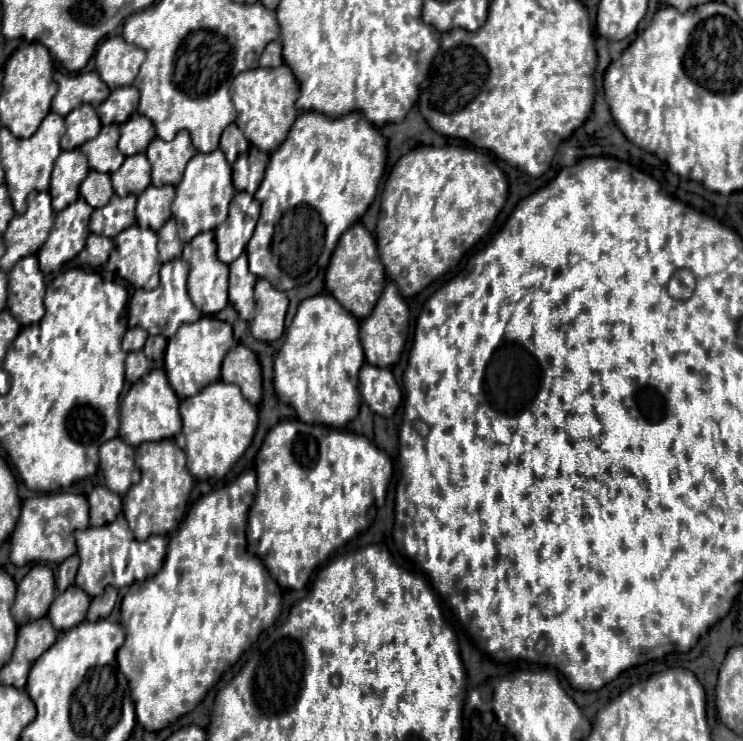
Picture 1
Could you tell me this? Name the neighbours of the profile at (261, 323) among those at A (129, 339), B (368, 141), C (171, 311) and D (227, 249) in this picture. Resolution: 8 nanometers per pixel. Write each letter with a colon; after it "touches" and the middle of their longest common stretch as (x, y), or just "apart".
A: apart
B: touches (272, 284)
C: apart
D: apart

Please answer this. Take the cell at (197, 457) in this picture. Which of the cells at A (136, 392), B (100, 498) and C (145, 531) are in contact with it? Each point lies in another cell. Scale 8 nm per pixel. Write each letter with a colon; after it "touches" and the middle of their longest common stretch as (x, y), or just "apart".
A: touches (180, 420)
B: apart
C: touches (185, 457)

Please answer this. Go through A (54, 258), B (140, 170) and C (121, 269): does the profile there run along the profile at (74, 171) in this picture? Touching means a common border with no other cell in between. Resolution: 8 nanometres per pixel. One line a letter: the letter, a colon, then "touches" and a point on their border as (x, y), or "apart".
A: touches (68, 204)
B: apart
C: apart

